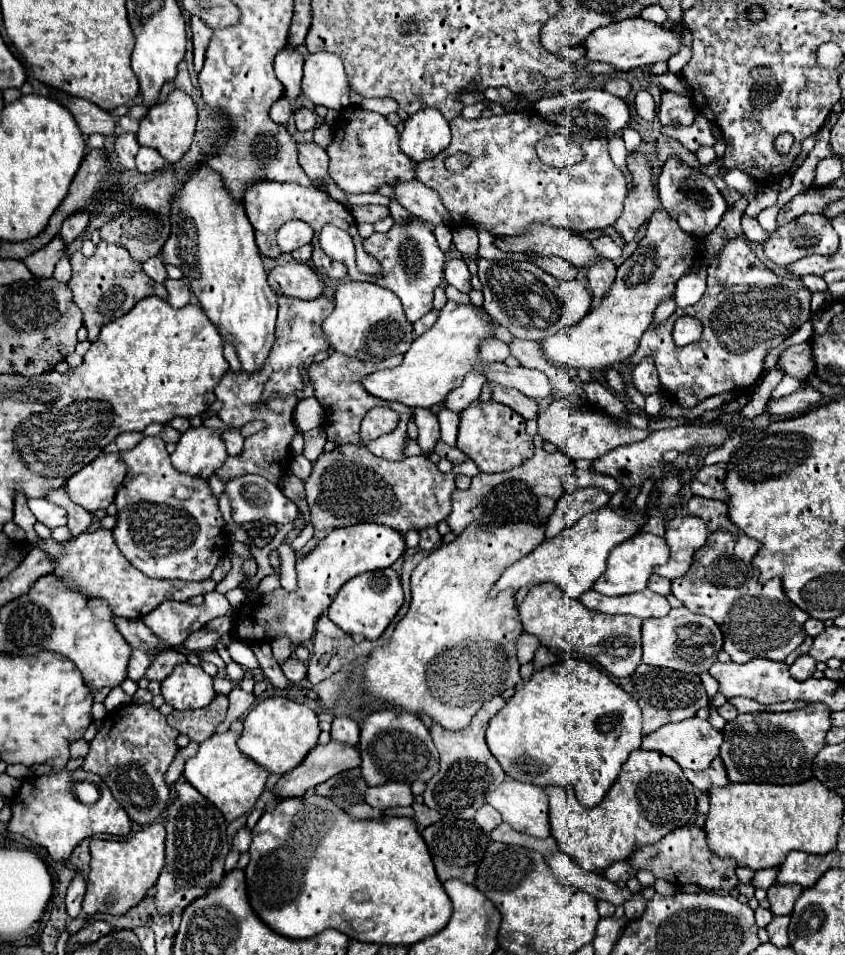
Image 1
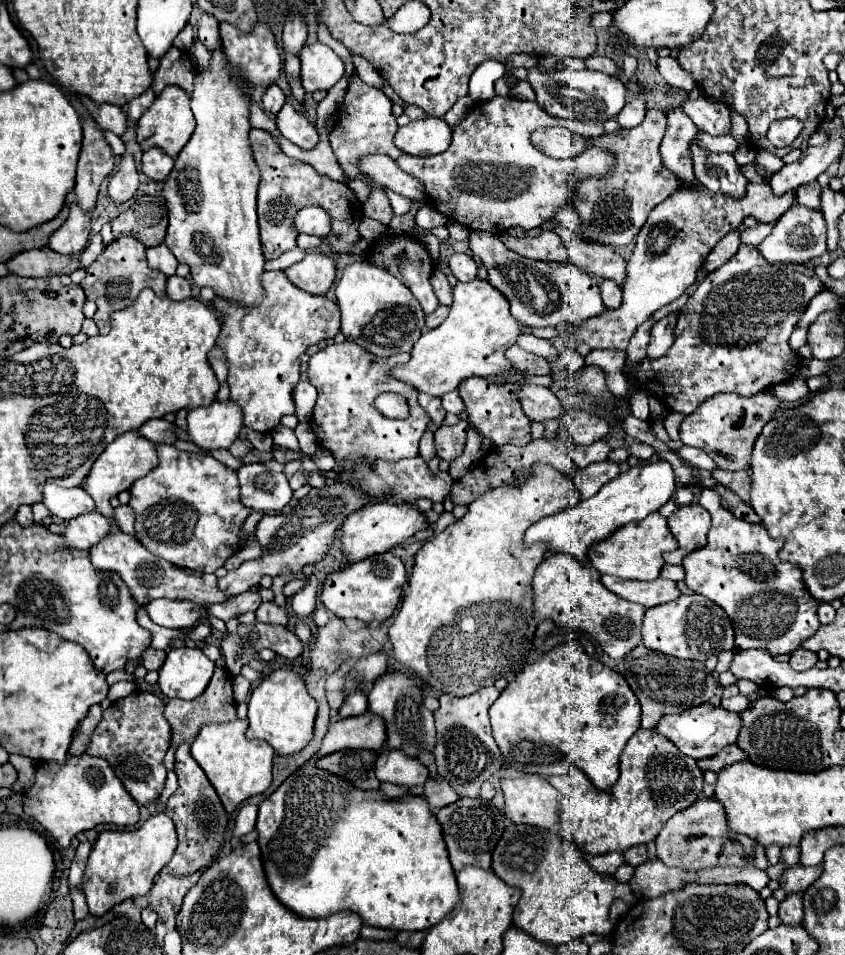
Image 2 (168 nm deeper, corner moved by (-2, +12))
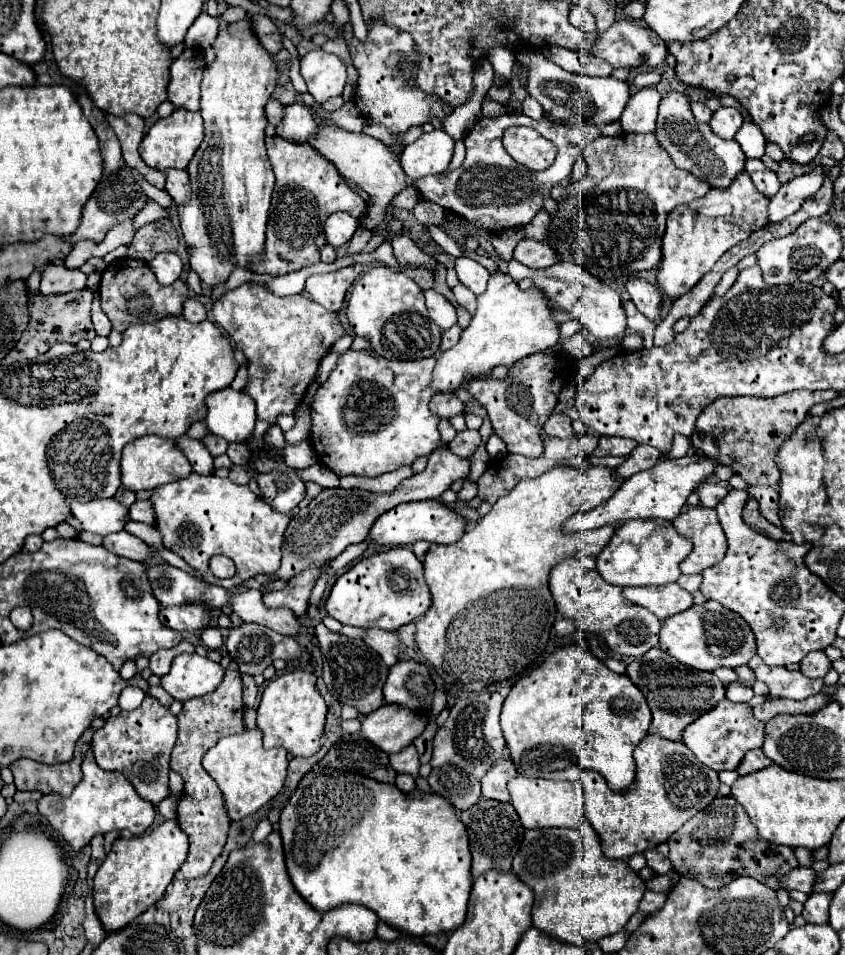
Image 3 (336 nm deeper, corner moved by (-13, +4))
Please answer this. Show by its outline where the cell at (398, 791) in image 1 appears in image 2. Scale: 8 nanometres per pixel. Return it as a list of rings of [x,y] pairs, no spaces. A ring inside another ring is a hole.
[[[381,750],[375,762],[375,774],[381,782],[417,786],[425,782],[429,772],[419,760],[413,760],[399,750]]]

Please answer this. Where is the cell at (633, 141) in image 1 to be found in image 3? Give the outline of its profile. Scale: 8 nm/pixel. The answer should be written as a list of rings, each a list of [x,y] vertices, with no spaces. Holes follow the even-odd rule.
[[[654,88],[636,90],[630,96],[630,102],[626,104],[624,114],[620,116],[620,124],[624,132],[634,132],[634,134],[654,132],[660,100],[662,96]]]

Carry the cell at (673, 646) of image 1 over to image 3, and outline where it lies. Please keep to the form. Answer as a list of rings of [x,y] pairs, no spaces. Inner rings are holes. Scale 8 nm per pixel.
[[[708,600],[702,606],[692,606],[682,614],[668,616],[660,628],[660,648],[674,656],[680,664],[686,664],[696,670],[716,670],[720,666],[736,668],[748,664],[748,660],[756,654],[754,634],[746,620],[736,612],[724,608],[722,604]]]

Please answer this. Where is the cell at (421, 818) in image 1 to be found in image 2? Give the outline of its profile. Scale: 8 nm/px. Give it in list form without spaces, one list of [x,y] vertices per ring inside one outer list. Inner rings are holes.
[[[429,776],[427,778],[427,782],[425,782],[425,798],[427,798],[429,808],[433,812],[437,812],[439,808],[459,800],[455,788],[441,776]]]

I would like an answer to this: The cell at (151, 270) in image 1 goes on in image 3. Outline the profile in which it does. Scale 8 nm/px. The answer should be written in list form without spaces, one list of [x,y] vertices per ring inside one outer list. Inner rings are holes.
[[[158,254],[148,266],[154,270],[158,282],[164,286],[178,280],[184,272],[184,262],[178,254]]]

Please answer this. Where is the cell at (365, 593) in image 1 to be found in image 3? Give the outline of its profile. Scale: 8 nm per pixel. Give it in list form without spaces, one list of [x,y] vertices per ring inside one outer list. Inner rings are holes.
[[[392,548],[356,562],[346,570],[326,600],[326,610],[342,624],[358,628],[398,630],[402,624],[414,622],[430,606],[430,592],[424,582],[424,566],[410,548]]]

